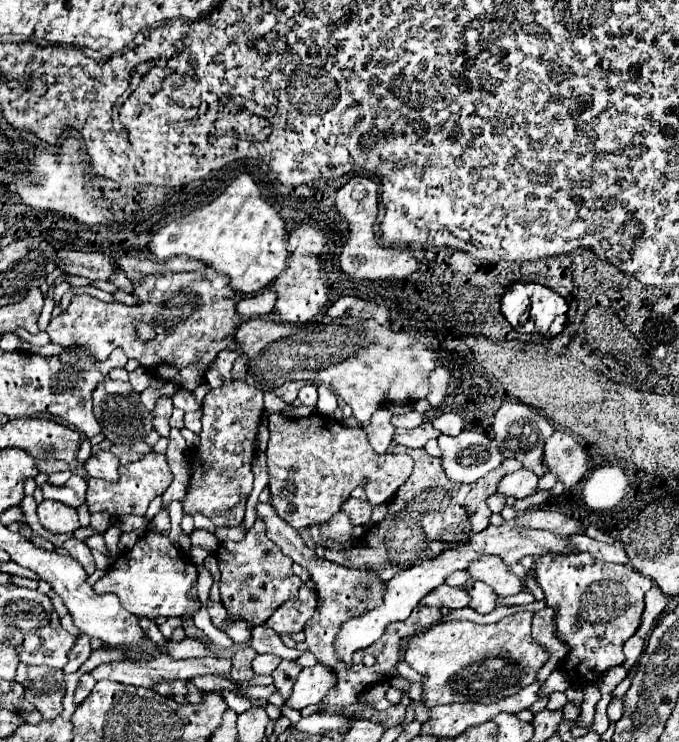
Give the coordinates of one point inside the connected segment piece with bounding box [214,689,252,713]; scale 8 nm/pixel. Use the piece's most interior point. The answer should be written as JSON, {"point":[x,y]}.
{"point":[236,702]}

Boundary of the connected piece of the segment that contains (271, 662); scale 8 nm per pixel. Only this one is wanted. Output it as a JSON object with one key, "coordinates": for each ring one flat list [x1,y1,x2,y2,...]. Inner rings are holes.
{"coordinates":[[266,653,266,655,258,655,258,657,254,659,254,663,252,663,252,669,254,669,256,675,270,675,270,673,278,667,280,661,282,661,280,657,270,655,270,653]]}

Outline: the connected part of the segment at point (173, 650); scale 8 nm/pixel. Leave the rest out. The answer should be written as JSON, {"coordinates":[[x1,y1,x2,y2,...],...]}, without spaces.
{"coordinates":[[182,639,180,643,172,643,168,641,168,653,170,657,174,659,188,659,188,657,206,657,206,655,212,655,214,653,200,641,194,641,194,639]]}

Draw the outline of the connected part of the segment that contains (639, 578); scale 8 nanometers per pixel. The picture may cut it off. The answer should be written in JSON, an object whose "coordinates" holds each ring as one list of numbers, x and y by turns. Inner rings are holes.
{"coordinates":[[548,553,536,559,536,583,542,587,546,595,546,605,554,607,554,623,556,623,556,635,570,645,570,655,564,661,564,669,572,673,576,669,584,681,598,679,604,671,608,671,614,665,624,663,622,645,628,637,634,635,634,631,640,625,640,615,644,611,644,593,654,585,652,577,640,575,640,571,632,569,630,563,604,563,594,559,590,553]]}

